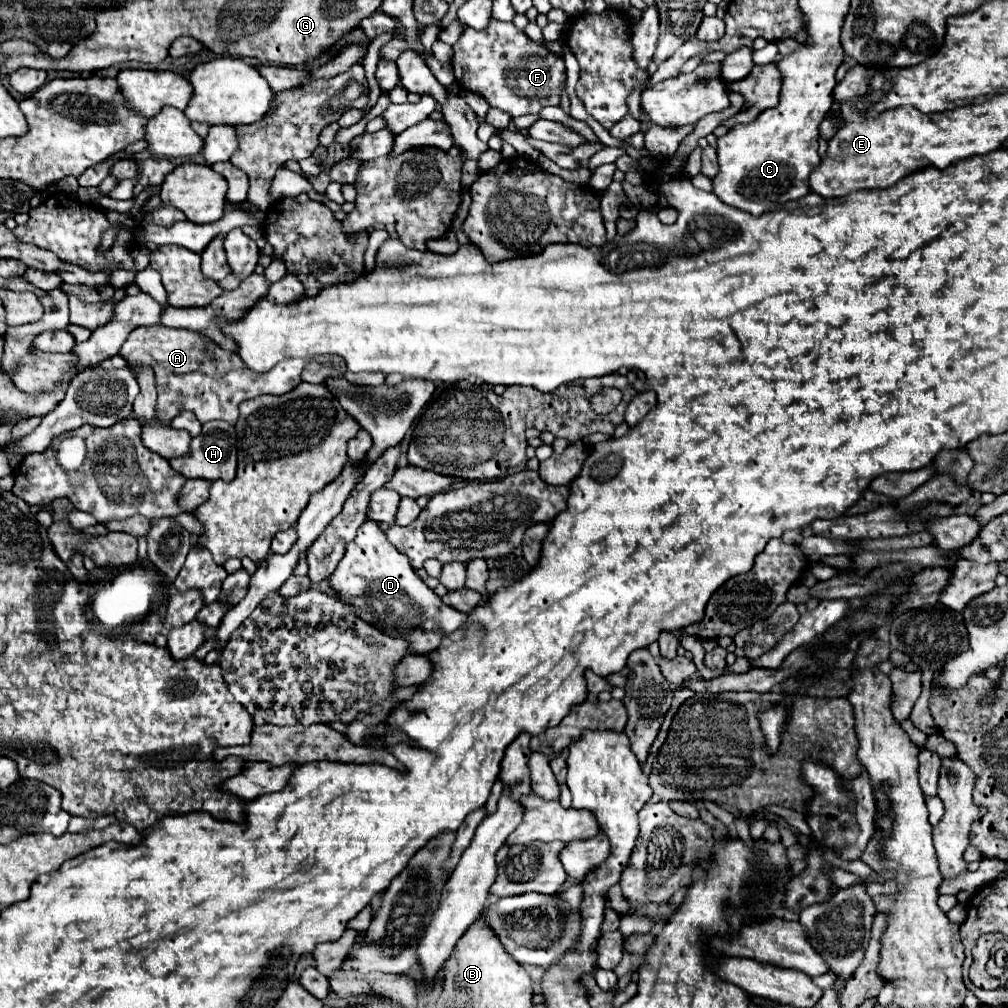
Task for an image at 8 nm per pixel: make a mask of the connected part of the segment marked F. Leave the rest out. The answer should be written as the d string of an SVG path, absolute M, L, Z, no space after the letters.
M493 19L489 23L489 27L483 31L465 27L463 35L453 45L453 49L455 49L455 55L453 55L451 63L453 63L457 83L467 91L483 95L491 107L507 111L511 117L519 117L519 115L537 115L543 107L561 103L561 89L567 79L563 57L557 57L545 45L531 41L513 23L503 23L503 21Z

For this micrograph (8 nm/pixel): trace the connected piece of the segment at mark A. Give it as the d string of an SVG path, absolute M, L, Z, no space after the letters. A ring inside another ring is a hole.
M163 325L139 327L131 331L129 339L121 347L121 357L127 359L129 367L135 371L139 365L151 365L157 379L157 421L169 423L181 409L193 411L201 423L223 419L231 425L237 423L239 405L245 399L255 399L265 393L283 395L301 383L301 373L308 363L308 359L283 359L271 371L259 375L245 367L243 359L237 359L237 353L223 351L217 343L199 335L195 331L185 329L171 329Z

